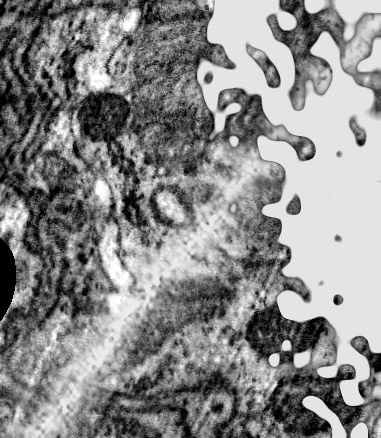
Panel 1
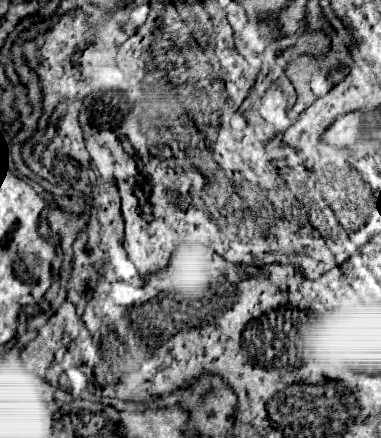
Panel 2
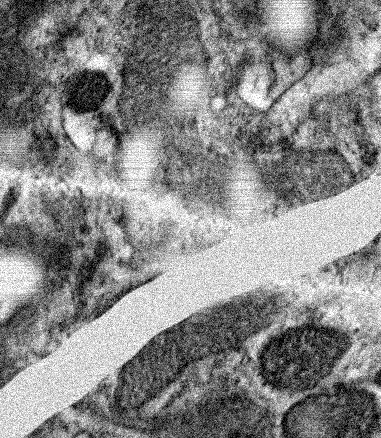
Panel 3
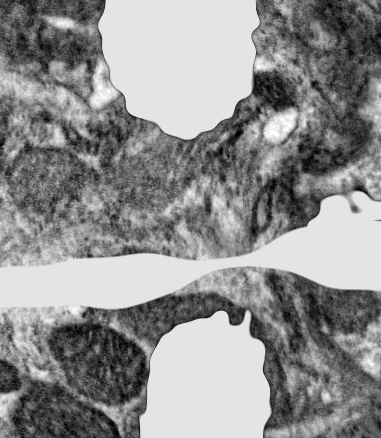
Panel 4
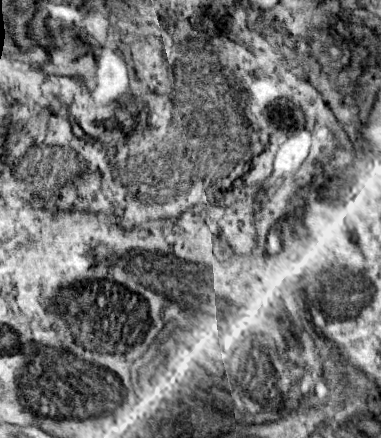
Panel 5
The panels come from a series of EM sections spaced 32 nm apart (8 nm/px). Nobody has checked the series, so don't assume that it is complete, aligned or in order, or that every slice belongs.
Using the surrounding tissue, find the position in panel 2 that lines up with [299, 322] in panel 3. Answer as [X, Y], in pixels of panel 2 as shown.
[275, 299]

